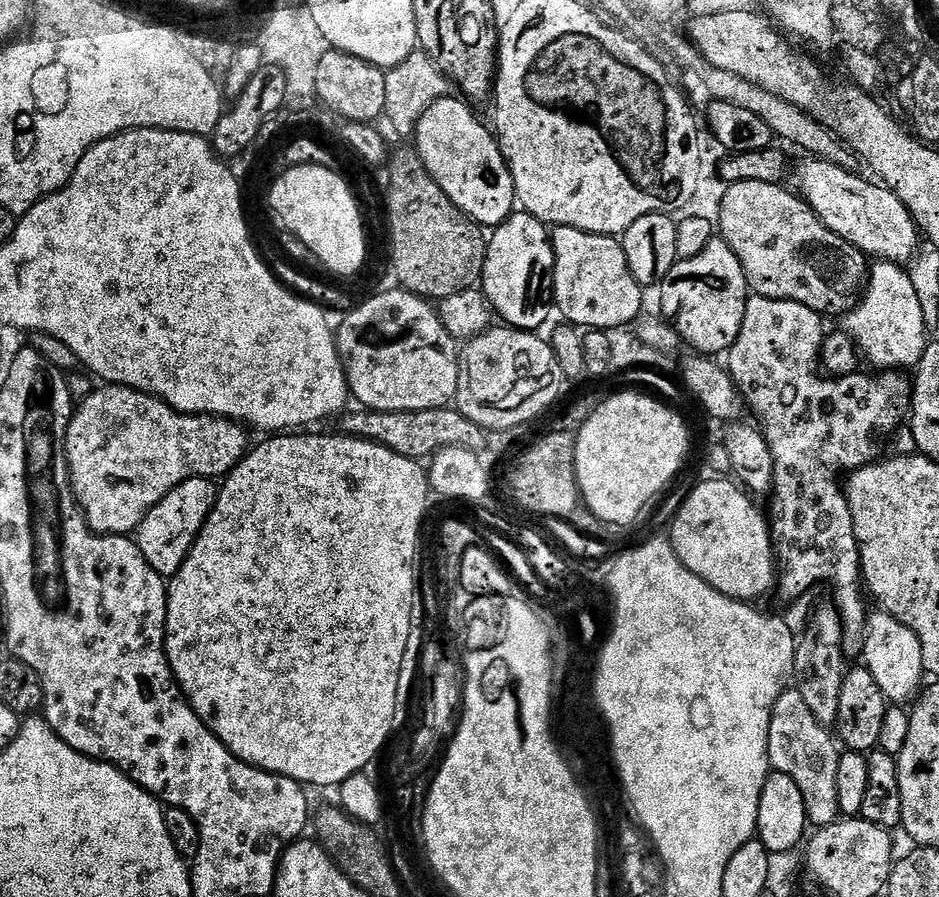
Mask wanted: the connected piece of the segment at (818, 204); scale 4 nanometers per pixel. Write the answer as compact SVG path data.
M808 158L796 172L797 189L804 202L832 233L863 255L881 260L900 262L909 255L908 244L915 245L920 230L905 204L886 186L868 182L828 162L826 158Z

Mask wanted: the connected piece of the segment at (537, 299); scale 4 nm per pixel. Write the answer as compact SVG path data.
M520 210L495 229L487 241L482 275L482 293L491 311L501 316L509 328L536 332L548 320L548 304L553 303L552 268L556 259L546 225Z

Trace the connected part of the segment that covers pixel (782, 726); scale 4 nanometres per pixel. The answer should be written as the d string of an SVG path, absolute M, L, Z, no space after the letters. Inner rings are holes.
M785 690L780 693L772 707L772 721L768 731L768 762L775 771L786 774L798 786L804 796L804 809L813 825L833 824L841 819L835 778L841 757L836 752L837 741L828 733L807 709L799 690Z

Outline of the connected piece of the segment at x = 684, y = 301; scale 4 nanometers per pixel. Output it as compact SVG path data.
M728 254L724 264L732 275L732 284L725 288L696 288L692 280L688 280L695 270L697 261L681 260L674 263L672 269L664 276L664 304L676 315L674 329L685 345L689 344L691 351L716 358L727 353L738 338L744 321L744 305L750 299L748 280L744 277L742 266L735 254Z

